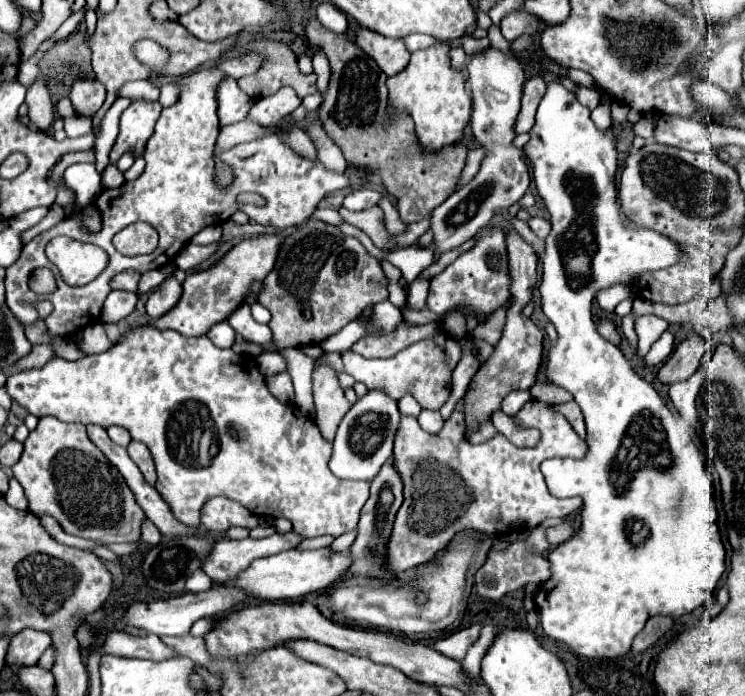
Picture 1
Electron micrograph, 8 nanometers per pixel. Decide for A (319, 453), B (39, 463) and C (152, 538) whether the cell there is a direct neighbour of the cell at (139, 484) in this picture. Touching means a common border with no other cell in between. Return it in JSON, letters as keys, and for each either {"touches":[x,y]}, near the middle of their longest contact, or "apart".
{"A":{"touches":[172,512]},"B":{"touches":[117,470]},"C":{"touches":[154,524]}}

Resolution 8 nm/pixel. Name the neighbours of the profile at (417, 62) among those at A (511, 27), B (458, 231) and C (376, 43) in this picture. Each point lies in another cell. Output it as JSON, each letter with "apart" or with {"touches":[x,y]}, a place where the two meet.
{"A":"apart","B":{"touches":[470,98]},"C":{"touches":[403,69]}}

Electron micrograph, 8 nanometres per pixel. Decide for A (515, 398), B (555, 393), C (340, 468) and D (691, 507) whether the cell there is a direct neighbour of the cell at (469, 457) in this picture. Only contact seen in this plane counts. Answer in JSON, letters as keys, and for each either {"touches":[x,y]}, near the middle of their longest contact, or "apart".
{"A":{"touches":[521,407]},"B":{"touches":[541,401]},"C":{"touches":[394,436]},"D":{"touches":[563,457]}}

